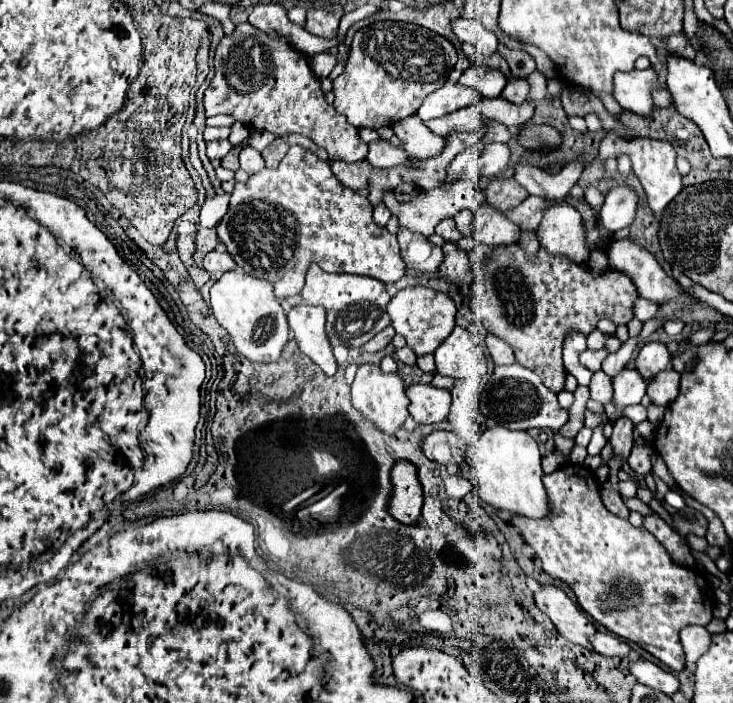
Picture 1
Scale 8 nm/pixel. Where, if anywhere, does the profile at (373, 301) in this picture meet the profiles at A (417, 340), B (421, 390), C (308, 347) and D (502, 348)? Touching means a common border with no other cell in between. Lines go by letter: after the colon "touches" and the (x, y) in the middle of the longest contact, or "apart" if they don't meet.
A: touches (388, 313)
B: apart
C: touches (325, 325)
D: apart

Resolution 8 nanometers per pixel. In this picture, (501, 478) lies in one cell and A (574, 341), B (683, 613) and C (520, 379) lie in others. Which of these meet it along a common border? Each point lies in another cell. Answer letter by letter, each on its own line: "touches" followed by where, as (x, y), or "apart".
A: apart
B: touches (546, 497)
C: touches (513, 429)

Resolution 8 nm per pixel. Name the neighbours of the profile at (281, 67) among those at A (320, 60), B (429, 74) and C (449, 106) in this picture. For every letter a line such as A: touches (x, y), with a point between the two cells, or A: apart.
A: touches (311, 69)
B: touches (344, 117)
C: apart

